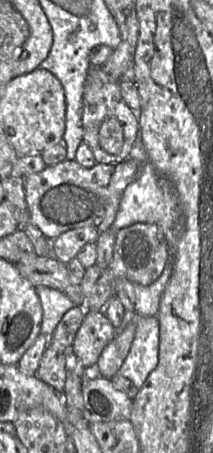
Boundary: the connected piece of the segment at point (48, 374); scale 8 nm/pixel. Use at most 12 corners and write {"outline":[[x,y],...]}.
{"outline":[[48,345],[36,376],[63,393],[69,357]]}

